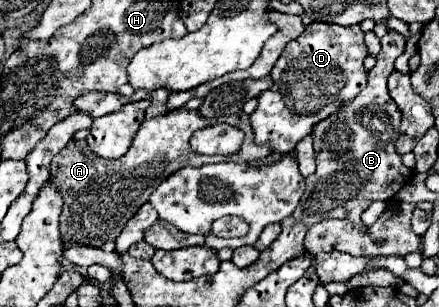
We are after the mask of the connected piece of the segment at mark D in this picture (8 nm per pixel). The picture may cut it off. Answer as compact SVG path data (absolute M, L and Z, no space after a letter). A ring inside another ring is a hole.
M312 22L306 30L288 42L284 52L280 54L278 62L274 64L270 76L274 80L272 88L258 96L258 108L250 114L250 124L254 130L256 144L268 144L272 152L288 154L294 152L298 140L312 132L312 126L330 114L334 114L340 106L356 98L366 86L366 70L362 66L364 58L368 56L364 46L364 32L358 26L338 26L326 22Z

